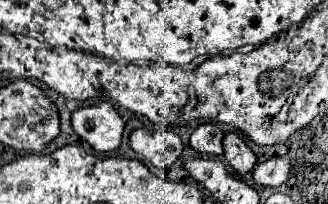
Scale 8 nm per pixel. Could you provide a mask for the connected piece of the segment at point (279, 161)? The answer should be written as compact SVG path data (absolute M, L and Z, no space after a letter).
M274 156L254 168L254 182L262 186L280 186L288 180L290 174L290 158L288 156Z

